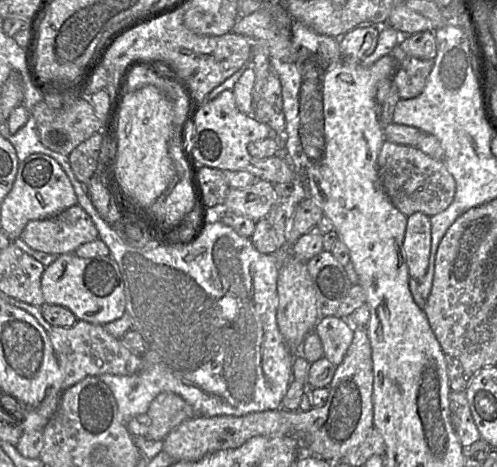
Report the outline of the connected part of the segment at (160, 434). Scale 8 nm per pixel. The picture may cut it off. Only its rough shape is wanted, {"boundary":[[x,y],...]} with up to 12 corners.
{"boundary":[[172,392],[158,394],[146,414],[145,437],[164,440],[172,429],[196,416]]}

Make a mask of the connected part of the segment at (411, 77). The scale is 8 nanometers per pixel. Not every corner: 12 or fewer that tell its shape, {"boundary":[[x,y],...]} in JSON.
{"boundary":[[399,44],[392,82],[400,98],[420,95],[434,60],[410,56]]}

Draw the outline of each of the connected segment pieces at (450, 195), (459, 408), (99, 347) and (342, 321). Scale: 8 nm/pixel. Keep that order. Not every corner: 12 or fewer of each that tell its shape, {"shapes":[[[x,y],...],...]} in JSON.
{"shapes":[[[384,141],[381,184],[406,216],[429,217],[453,201],[443,160]],[[450,391],[450,419],[462,447],[481,439],[466,391]],[[77,320],[47,333],[65,389],[87,376],[142,367],[103,325]],[[323,316],[316,324],[323,356],[339,365],[353,340],[347,318]]]}

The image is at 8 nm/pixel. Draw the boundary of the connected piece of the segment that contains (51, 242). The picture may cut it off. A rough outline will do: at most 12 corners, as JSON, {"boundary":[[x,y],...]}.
{"boundary":[[76,204],[29,221],[19,238],[61,255],[94,241],[98,231]]}

